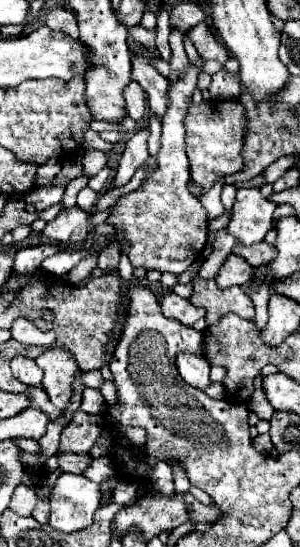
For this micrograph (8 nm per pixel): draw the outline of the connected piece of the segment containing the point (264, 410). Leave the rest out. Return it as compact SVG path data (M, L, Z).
M260 373L254 379L254 386L256 391L252 394L248 402L249 410L255 412L259 419L270 421L275 410L262 393L262 377Z

